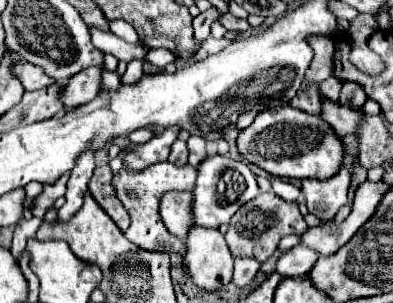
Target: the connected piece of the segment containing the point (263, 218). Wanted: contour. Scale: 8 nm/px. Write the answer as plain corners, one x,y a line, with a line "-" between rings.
261,193
253,201
245,203
231,219
229,231
225,233
225,241
229,251
237,257
257,257
257,261
267,261
271,253
277,249
279,241
285,235
301,235
307,229
303,215
297,209
297,203
287,203
273,193

